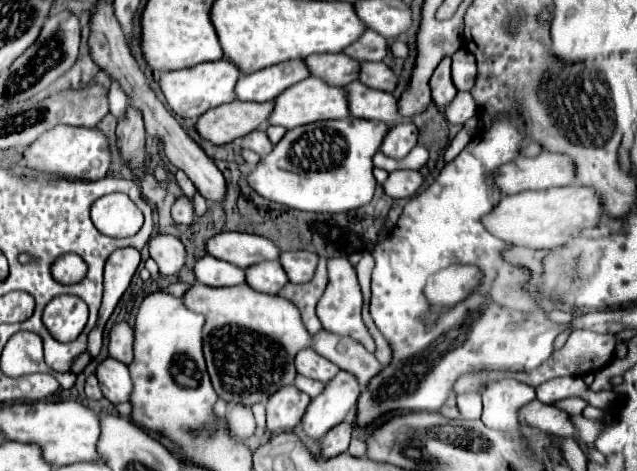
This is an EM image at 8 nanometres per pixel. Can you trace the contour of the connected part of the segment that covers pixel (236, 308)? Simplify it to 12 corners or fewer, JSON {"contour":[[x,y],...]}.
{"contour":[[193,284],[203,352],[225,402],[267,402],[303,348],[361,386],[383,368],[353,338],[309,334],[295,304]]}

